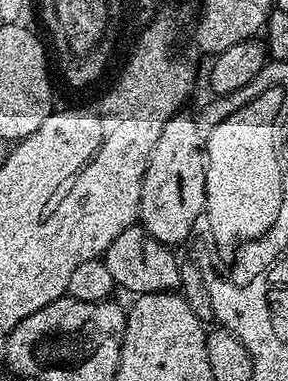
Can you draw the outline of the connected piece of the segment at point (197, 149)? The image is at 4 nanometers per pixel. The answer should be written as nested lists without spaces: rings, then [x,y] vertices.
[[[177,113],[173,119],[166,121],[158,142],[154,149],[150,149],[150,161],[146,165],[140,198],[139,226],[146,228],[150,237],[162,241],[170,248],[175,248],[176,243],[187,244],[197,230],[196,218],[205,214],[206,143],[199,122],[193,116],[191,119],[184,114]]]

